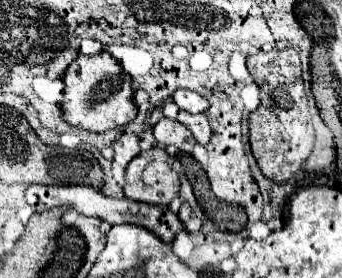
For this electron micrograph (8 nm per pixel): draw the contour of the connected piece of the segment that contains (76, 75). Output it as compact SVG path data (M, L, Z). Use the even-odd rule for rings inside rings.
M101 50L95 56L79 54L67 68L63 80L65 80L65 90L63 90L65 104L61 104L61 108L65 108L63 118L71 126L79 126L89 132L107 132L111 128L131 122L137 114L133 104L131 76L107 50Z

